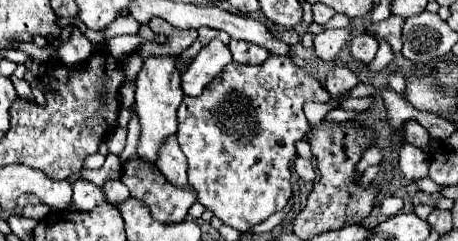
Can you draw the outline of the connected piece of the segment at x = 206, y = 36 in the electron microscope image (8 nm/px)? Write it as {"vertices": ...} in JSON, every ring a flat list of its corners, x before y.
{"vertices":[[201,27,201,29,197,29,199,31,199,41,203,43,203,45,207,45,211,39,221,39,225,45,229,43,229,35,225,33,225,31,215,31,215,29,211,29,211,27]]}

